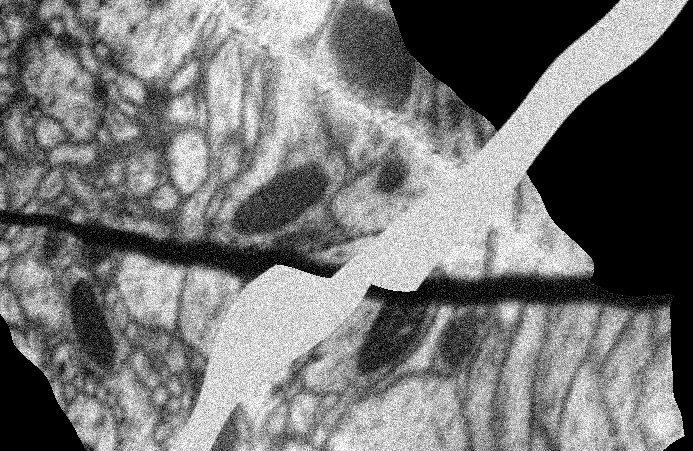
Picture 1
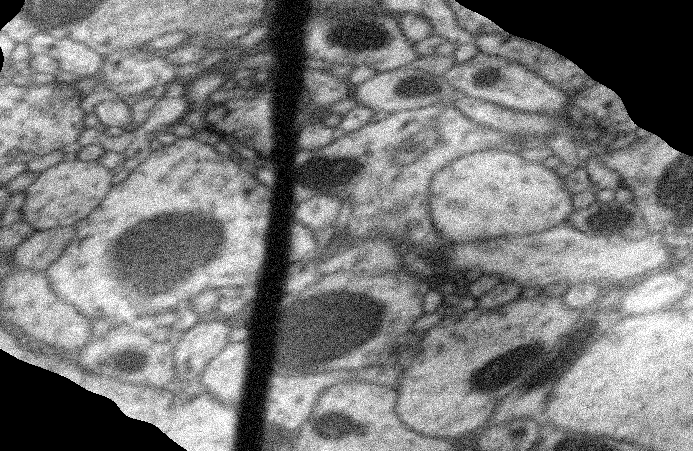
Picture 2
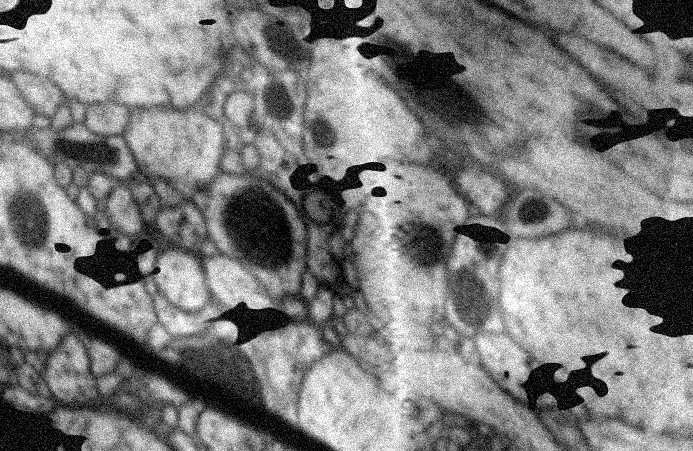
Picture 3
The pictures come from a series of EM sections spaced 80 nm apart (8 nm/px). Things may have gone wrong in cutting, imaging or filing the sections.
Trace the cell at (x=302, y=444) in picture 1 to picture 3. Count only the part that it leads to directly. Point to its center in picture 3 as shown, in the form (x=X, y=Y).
(x=520, y=377)

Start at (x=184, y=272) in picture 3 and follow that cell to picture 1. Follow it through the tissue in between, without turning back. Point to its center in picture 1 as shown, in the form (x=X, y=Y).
(x=186, y=164)

